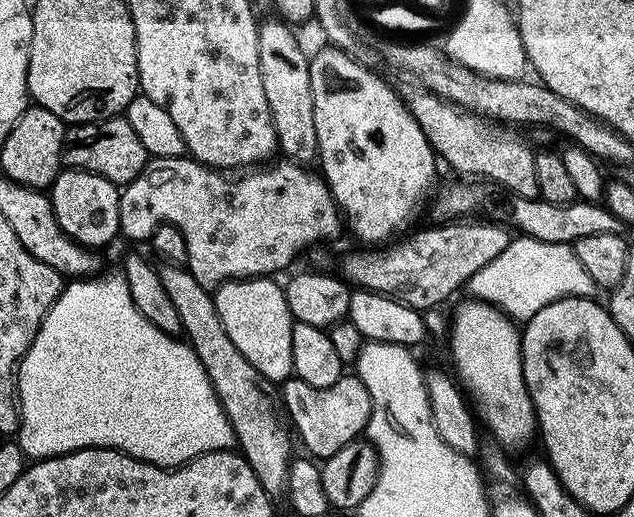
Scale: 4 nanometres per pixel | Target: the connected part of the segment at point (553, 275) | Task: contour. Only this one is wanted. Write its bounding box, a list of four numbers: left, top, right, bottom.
[467,236,601,322]

